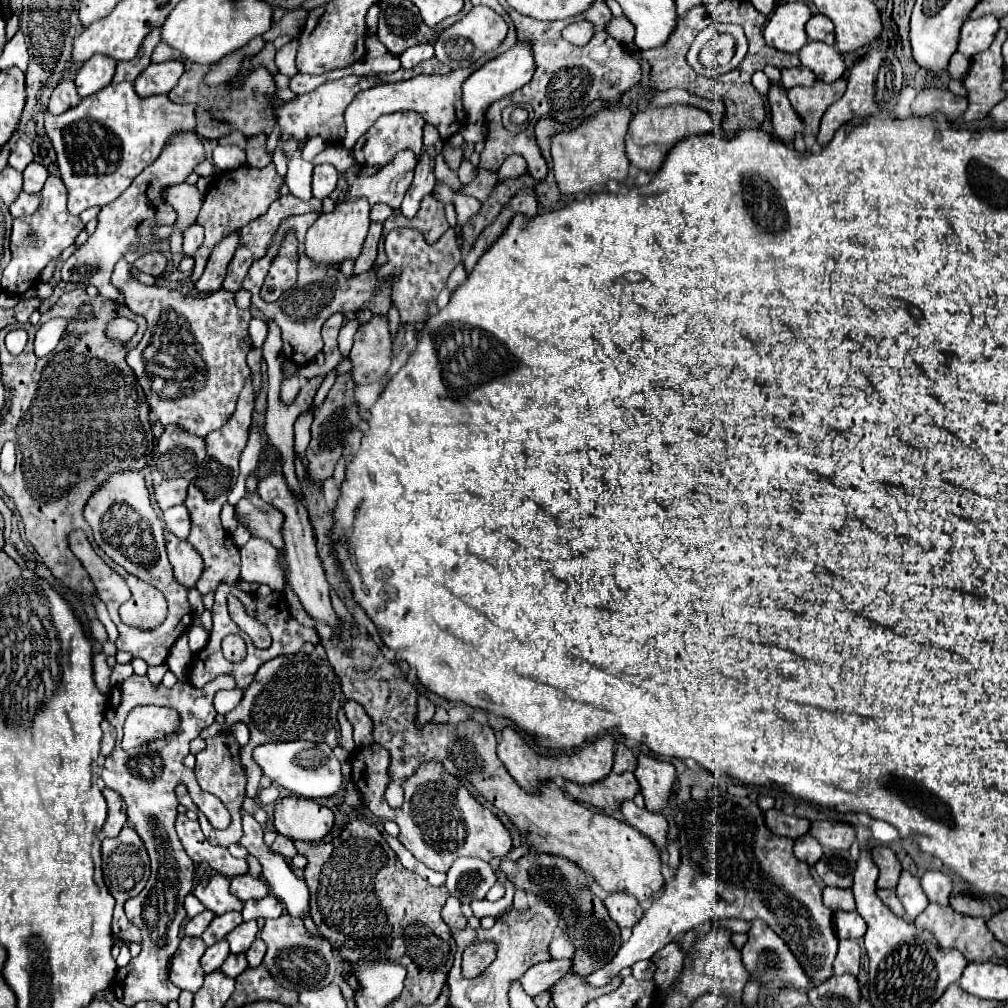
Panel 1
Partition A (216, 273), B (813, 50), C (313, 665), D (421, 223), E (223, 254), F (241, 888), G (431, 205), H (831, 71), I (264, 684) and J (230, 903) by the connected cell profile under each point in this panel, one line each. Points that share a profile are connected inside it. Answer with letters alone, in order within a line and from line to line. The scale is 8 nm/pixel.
A E
B H
C I
D G
F
J

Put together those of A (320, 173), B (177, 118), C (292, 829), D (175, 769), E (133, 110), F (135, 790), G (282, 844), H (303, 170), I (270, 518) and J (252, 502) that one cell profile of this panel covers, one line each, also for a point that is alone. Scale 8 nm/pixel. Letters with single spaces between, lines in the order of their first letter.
A
B E
C
D F
G
H
I J

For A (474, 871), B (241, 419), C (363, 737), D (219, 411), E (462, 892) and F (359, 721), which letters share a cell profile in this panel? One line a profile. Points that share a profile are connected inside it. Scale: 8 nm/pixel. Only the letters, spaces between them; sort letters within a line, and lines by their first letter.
A E
B
C F
D

